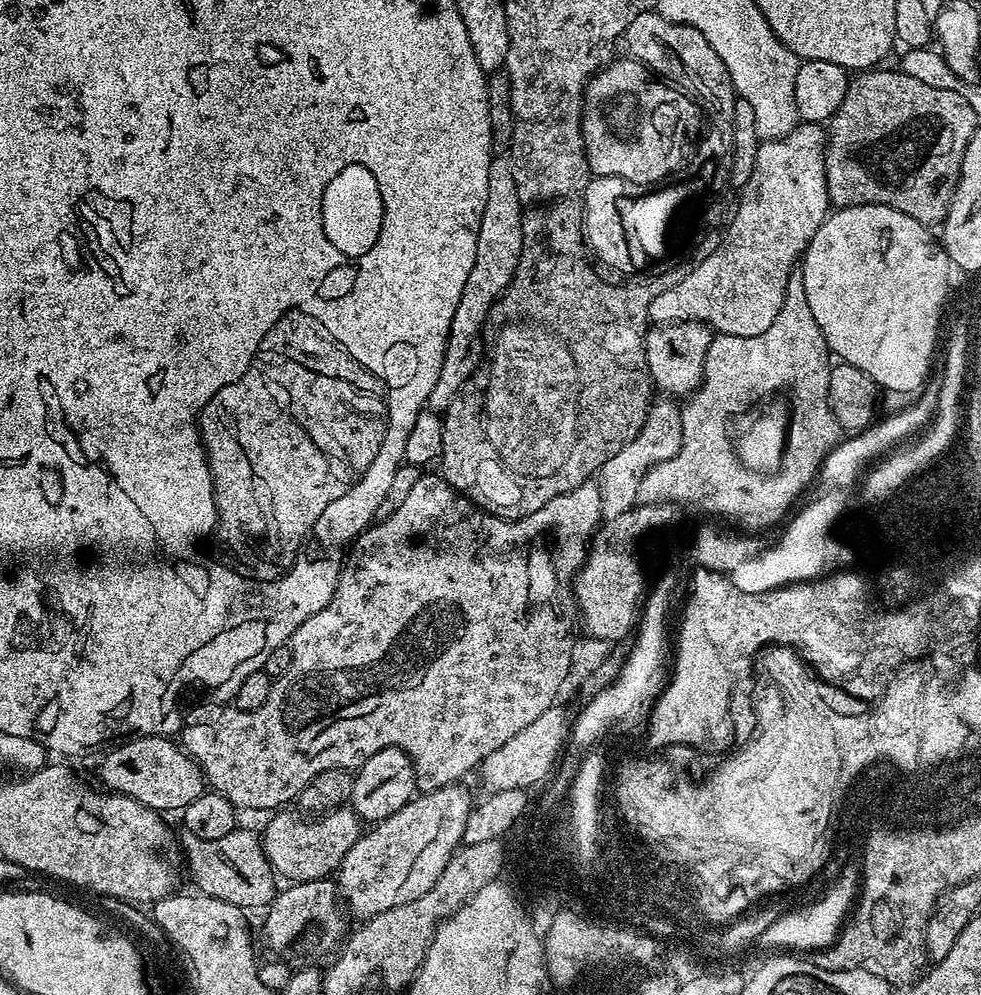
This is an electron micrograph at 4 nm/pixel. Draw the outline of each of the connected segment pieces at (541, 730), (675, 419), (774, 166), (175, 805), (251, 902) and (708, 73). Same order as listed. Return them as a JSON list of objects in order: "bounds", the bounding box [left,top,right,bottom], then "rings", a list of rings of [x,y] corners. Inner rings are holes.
[{"bounds":[478,704,570,795],"rings":[[[555,704],[548,707],[541,717],[530,722],[525,729],[514,734],[509,742],[486,756],[479,766],[478,775],[487,795],[498,793],[500,790],[528,790],[536,783],[543,783],[552,774],[570,731],[570,716],[567,716],[561,706]]]},{"bounds":[595,398,683,520],"rings":[[[672,398],[653,399],[648,406],[646,422],[640,433],[629,444],[622,446],[622,450],[618,450],[614,458],[604,463],[603,471],[599,473],[595,481],[596,488],[600,491],[601,517],[604,520],[613,520],[618,518],[618,514],[626,514],[637,503],[640,482],[648,473],[648,469],[654,464],[661,464],[674,458],[674,454],[678,454],[683,441],[681,405]]]},{"bounds":[649,123,830,338],"rings":[[[797,123],[790,134],[777,140],[765,140],[760,145],[750,182],[739,189],[740,201],[736,204],[736,217],[728,224],[720,245],[705,260],[695,261],[690,274],[670,290],[662,290],[650,302],[649,317],[656,324],[677,324],[679,320],[700,320],[717,333],[725,332],[742,338],[766,334],[768,327],[778,318],[784,305],[788,279],[803,257],[808,244],[818,234],[822,222],[830,215],[824,146],[826,132],[821,125]]]},{"bounds":[100,736,206,814],"rings":[[[142,736],[125,739],[104,756],[100,764],[100,780],[105,789],[142,802],[161,814],[179,813],[206,790],[206,781],[196,761],[175,739],[166,736]]]},{"bounds":[182,826,274,910],"rings":[[[238,826],[223,838],[194,838],[194,834],[184,832],[184,848],[182,860],[186,865],[186,872],[192,875],[199,891],[210,898],[218,898],[222,902],[230,902],[234,906],[245,910],[251,908],[267,909],[274,899],[272,878],[274,871],[268,863],[267,854],[261,837],[256,836],[250,829]]]},{"bounds":[622,10,738,135],"rings":[[[655,10],[636,12],[629,17],[622,40],[633,59],[641,61],[661,79],[697,98],[703,104],[705,115],[711,124],[713,122],[720,133],[731,135],[734,106],[738,99],[736,88],[722,58],[698,30],[684,23],[670,22]]]}]

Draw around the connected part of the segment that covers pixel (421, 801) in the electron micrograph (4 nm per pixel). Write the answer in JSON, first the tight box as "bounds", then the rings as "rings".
{"bounds":[338,783,474,921],"rings":[[[463,783],[447,784],[433,792],[420,792],[398,814],[379,821],[357,838],[338,867],[338,887],[347,911],[361,921],[394,906],[422,898],[446,870],[446,862],[461,847],[466,820],[474,799]]]}

